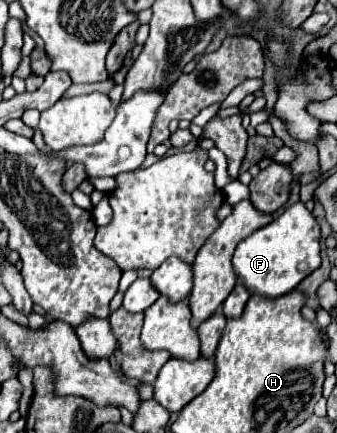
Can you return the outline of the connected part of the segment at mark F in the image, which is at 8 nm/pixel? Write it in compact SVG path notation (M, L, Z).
M302 202L292 204L268 226L242 240L232 258L238 280L262 298L278 298L292 292L310 272L320 266L320 226Z

